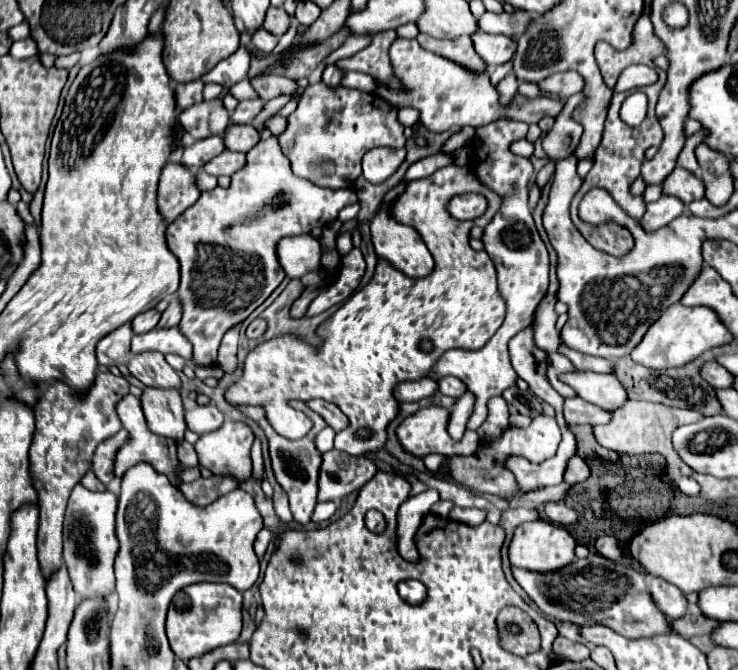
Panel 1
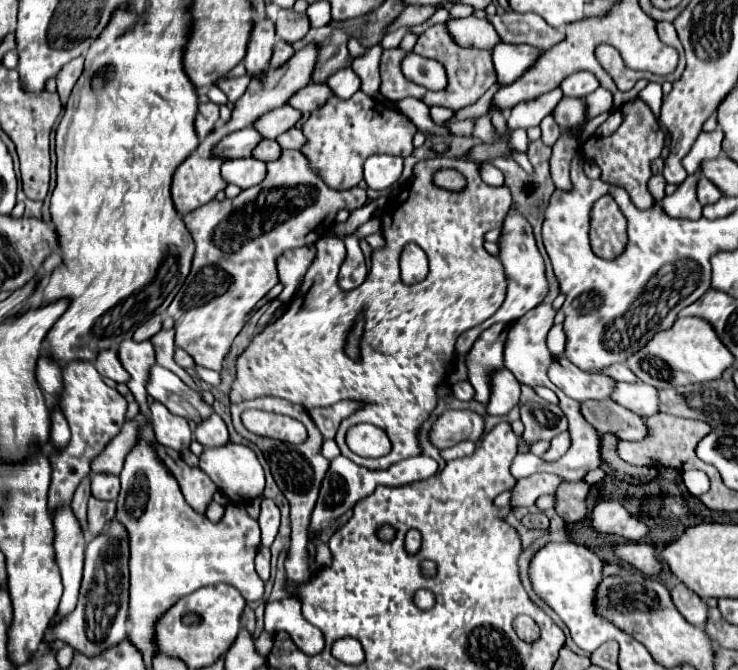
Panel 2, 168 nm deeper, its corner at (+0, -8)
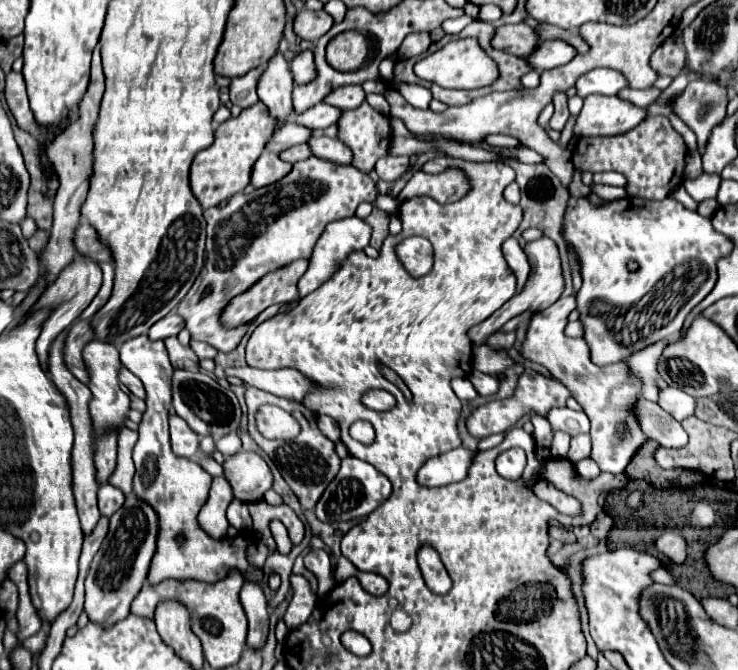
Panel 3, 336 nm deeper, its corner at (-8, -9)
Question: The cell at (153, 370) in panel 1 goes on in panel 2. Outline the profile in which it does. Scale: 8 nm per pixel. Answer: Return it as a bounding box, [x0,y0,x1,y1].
[147,365,213,423]

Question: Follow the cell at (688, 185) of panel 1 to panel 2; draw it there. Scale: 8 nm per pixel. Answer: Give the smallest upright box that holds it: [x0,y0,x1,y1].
[697,177,721,205]

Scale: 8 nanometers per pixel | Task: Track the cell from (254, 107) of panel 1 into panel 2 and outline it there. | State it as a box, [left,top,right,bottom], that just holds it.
[253,105,301,139]

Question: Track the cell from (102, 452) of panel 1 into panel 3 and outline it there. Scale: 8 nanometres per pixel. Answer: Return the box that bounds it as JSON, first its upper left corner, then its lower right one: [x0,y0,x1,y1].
[99,484,125,516]

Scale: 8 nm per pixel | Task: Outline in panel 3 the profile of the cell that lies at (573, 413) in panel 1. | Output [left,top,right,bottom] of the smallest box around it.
[635,400,689,448]

